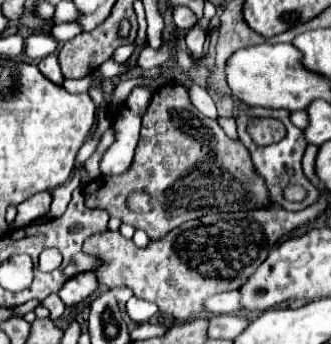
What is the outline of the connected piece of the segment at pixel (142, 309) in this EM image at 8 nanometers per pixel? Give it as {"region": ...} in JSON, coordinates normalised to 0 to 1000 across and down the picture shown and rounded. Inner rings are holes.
{"region":[[[399,863],[387,881],[381,881],[381,904],[387,916],[411,933],[411,939],[429,939],[429,933],[447,933],[459,927],[471,910],[477,910],[477,892],[459,875],[429,875],[429,869],[411,869]]]}

